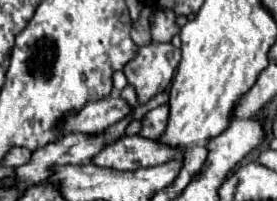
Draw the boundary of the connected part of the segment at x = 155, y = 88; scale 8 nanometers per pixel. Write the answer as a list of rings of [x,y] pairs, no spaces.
[[[148,43],[138,47],[134,59],[124,65],[128,85],[136,89],[140,105],[146,105],[154,95],[162,93],[176,73],[180,63],[180,49],[172,43]]]

